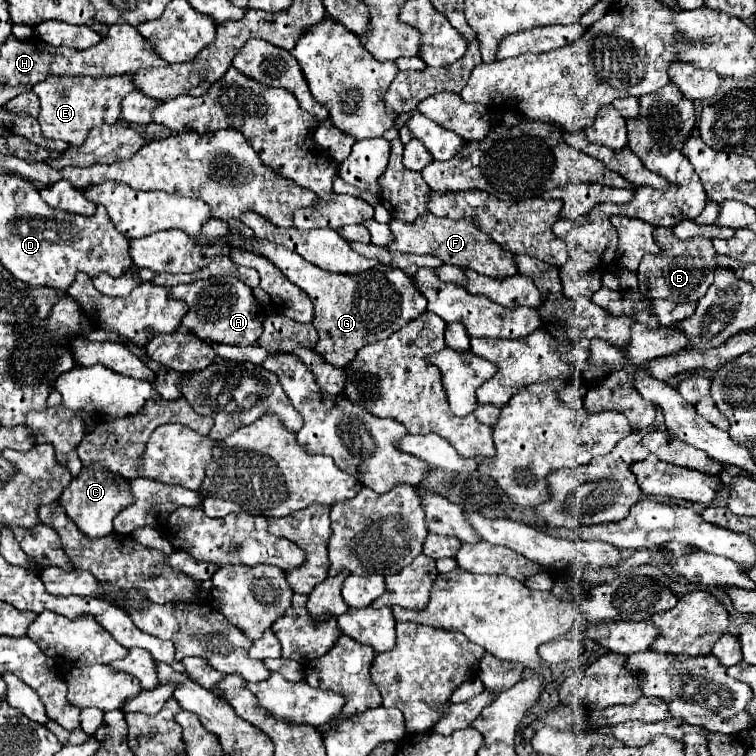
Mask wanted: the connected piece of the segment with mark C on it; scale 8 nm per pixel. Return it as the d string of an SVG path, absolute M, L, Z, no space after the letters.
M92 464L90 468L82 466L80 474L72 478L68 488L60 496L60 504L64 506L66 514L92 540L108 536L114 530L112 520L132 502L134 502L134 496L130 492L130 482L126 478L122 478L120 474L114 474L114 472L106 470L102 464Z

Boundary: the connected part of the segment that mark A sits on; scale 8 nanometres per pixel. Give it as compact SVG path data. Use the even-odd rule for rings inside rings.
M214 276L210 280L196 280L190 284L178 284L172 288L172 296L188 304L188 314L182 318L182 326L198 338L210 338L214 344L250 346L262 336L262 322L266 318L264 306L254 298L248 288L236 276Z

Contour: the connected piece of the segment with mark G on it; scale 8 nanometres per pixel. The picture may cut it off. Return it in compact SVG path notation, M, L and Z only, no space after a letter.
M232 232L226 236L228 246L242 246L246 250L258 252L272 260L282 274L296 286L300 286L314 304L314 320L312 324L318 330L318 344L316 350L324 356L326 362L330 362L336 368L344 368L356 358L356 352L372 342L384 340L390 334L398 332L402 326L406 326L410 320L418 318L426 310L424 296L414 288L412 278L408 278L398 268L386 268L386 270L366 270L358 274L336 274L322 270L314 264L308 264L298 256L296 252L266 242L266 240L244 240L240 234Z

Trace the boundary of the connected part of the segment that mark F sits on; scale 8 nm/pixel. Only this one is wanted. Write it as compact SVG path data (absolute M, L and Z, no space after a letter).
M426 212L424 216L418 216L412 224L392 220L390 230L394 234L394 242L388 246L390 250L410 252L410 254L432 254L440 258L444 264L472 268L478 274L484 274L490 278L506 278L518 272L514 254L506 252L492 238L488 238L478 226L474 226L472 220L466 220L466 218L454 222L450 218L438 218L432 212Z

